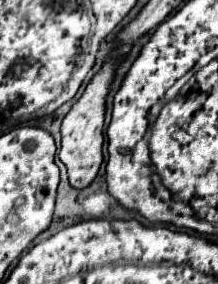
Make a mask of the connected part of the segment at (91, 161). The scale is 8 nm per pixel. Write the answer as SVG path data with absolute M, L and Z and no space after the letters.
M107 59L103 69L91 79L83 97L71 107L61 125L61 153L59 159L65 163L69 173L69 185L75 189L85 189L97 177L101 167L101 145L103 145L103 121L105 121L105 97L109 93L109 85L113 79L113 61Z

